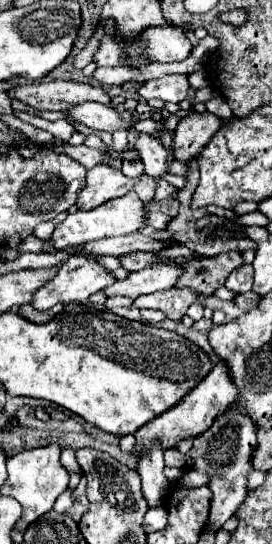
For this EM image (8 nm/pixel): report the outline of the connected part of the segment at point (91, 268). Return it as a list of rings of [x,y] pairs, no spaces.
[[[74,256],[58,268],[54,280],[48,280],[34,292],[32,308],[50,310],[58,302],[86,302],[94,292],[100,292],[112,282],[114,276],[98,266],[96,260]]]

